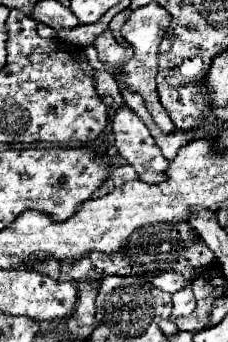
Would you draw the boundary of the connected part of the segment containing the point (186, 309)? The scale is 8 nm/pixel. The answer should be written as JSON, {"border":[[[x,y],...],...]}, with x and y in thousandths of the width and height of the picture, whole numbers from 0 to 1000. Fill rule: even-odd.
{"border":[[[807,839],[789,851],[772,851],[754,863],[754,880],[763,880],[763,909],[754,909],[754,927],[798,927],[798,921],[833,921],[860,898],[860,868],[842,857],[842,839]]]}

